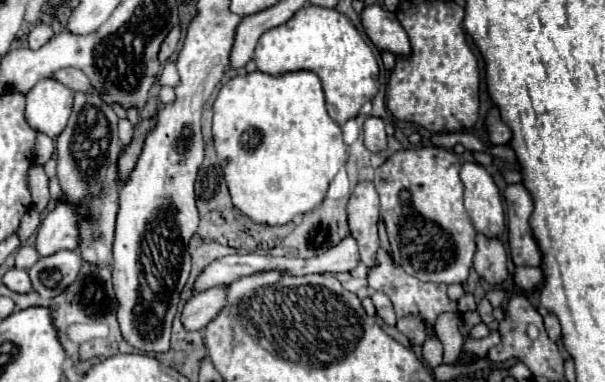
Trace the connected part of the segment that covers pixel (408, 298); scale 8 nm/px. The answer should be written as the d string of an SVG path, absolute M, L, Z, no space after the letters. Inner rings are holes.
M379 247L379 251L377 251L377 265L369 269L367 285L371 289L375 289L375 291L383 291L391 299L397 317L415 315L415 317L423 319L427 337L435 335L435 321L437 321L437 317L441 313L459 313L457 311L457 303L447 297L447 285L445 283L421 283L419 279L407 275L403 271L403 267L397 265L383 247Z

